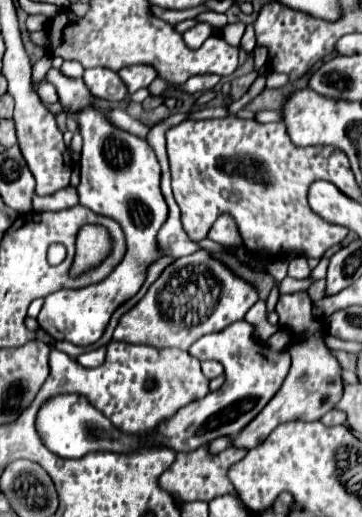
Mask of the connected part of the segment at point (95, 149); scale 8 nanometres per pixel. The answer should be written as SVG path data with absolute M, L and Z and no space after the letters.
M85 109L79 115L79 133L83 137L79 161L81 183L77 185L79 203L89 203L91 211L119 221L127 237L127 253L105 281L79 291L63 289L47 295L37 321L53 339L91 345L103 335L113 311L139 291L145 281L147 265L161 257L155 235L167 219L167 203L159 189L159 161L145 139L113 127L105 119L105 113L97 109Z

